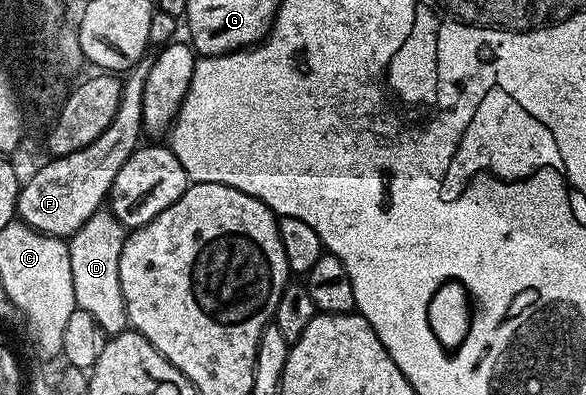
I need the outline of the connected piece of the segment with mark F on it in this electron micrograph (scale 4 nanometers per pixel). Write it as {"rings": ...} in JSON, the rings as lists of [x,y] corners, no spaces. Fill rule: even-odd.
{"rings":[[[141,58],[129,71],[129,75],[122,78],[123,90],[121,91],[121,103],[117,115],[113,115],[113,123],[101,131],[101,135],[89,147],[81,151],[73,151],[73,155],[64,157],[51,157],[48,165],[43,165],[31,178],[22,182],[19,191],[18,220],[33,228],[38,233],[44,233],[47,237],[60,237],[70,239],[86,221],[101,209],[108,200],[113,179],[117,179],[117,171],[121,171],[121,163],[133,155],[133,151],[139,148],[143,131],[143,96],[145,95],[145,79],[149,79],[149,67],[152,58]]]}

